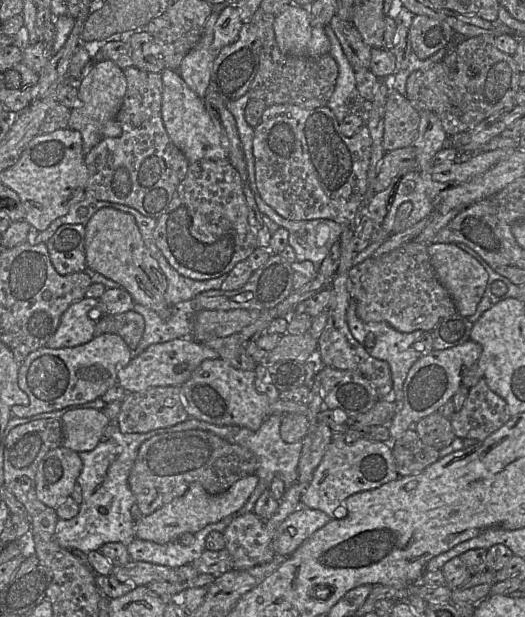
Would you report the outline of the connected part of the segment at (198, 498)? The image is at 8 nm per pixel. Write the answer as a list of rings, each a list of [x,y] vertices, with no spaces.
[[[257,474],[248,475],[235,482],[225,492],[217,495],[209,494],[199,483],[192,483],[182,496],[173,499],[147,516],[141,516],[138,505],[135,503],[131,507],[135,536],[142,540],[165,544],[179,540],[183,533],[195,534],[206,525],[216,523],[242,508],[256,488],[258,480]]]

